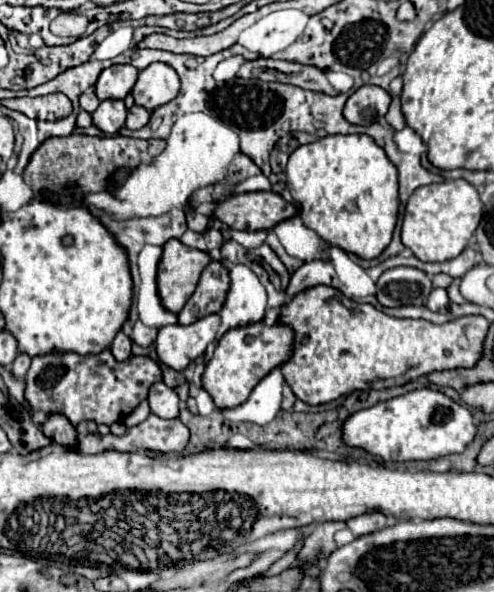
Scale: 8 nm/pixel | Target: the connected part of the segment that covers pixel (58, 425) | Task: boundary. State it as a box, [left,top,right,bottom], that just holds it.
[41,414,77,446]

